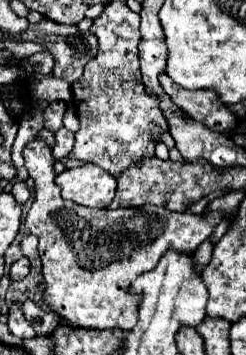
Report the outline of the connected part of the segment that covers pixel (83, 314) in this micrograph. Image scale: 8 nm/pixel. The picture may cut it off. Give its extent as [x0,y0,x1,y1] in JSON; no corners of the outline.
[23,139,223,331]

